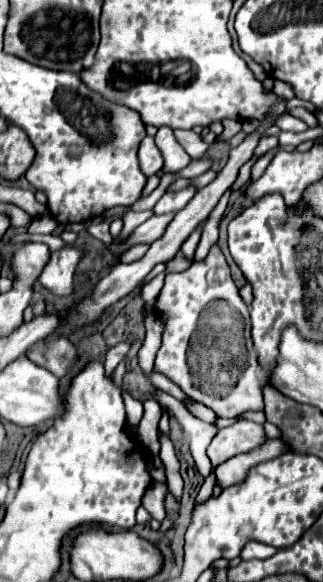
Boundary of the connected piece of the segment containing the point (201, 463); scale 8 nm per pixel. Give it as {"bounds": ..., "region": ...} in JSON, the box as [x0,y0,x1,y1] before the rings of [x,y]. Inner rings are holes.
{"bounds":[140,390,218,477],"region":[[[156,390],[140,397],[141,402],[148,399],[154,399],[172,410],[176,419],[178,419],[178,423],[180,423],[180,427],[182,427],[182,431],[184,431],[184,439],[190,445],[190,451],[192,451],[192,457],[196,461],[198,471],[206,477],[212,471],[210,459],[206,455],[206,447],[210,445],[210,441],[214,439],[218,429],[214,425],[210,425],[210,423],[204,423],[204,421],[196,419],[183,403],[161,390]]]}

